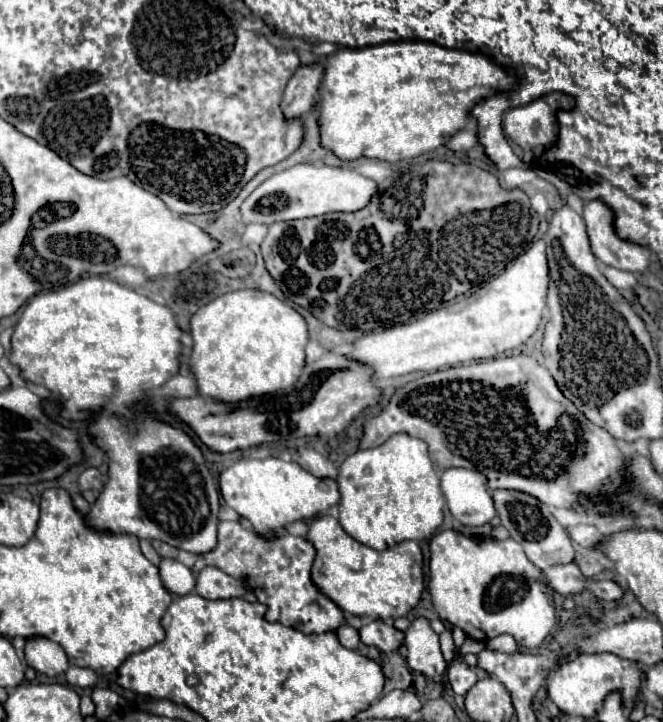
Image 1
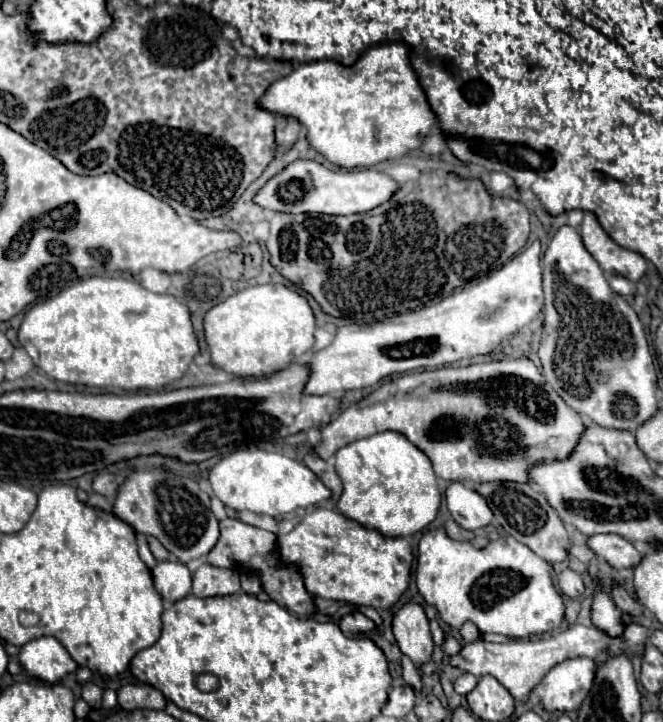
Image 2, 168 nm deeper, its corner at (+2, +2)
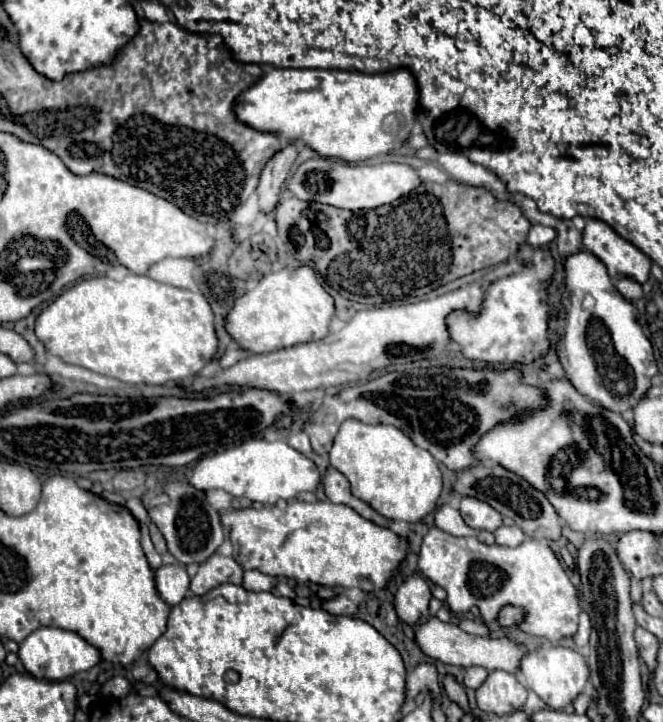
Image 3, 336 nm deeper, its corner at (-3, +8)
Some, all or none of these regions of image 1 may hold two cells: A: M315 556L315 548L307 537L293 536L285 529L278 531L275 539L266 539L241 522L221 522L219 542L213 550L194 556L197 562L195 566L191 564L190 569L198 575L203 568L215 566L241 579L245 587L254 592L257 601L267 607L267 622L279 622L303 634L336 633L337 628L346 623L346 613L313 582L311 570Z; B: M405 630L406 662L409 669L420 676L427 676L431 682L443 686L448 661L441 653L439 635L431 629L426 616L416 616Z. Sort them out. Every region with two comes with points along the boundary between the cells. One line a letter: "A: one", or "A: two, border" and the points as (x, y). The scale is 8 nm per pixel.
A: one
B: one

